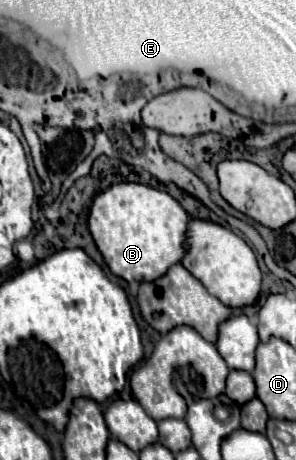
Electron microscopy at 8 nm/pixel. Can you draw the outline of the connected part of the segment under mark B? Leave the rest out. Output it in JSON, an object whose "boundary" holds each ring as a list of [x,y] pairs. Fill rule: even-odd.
{"boundary":[[[134,182],[114,184],[100,192],[90,208],[88,228],[108,268],[126,282],[152,282],[186,254],[188,214],[170,194]]]}

